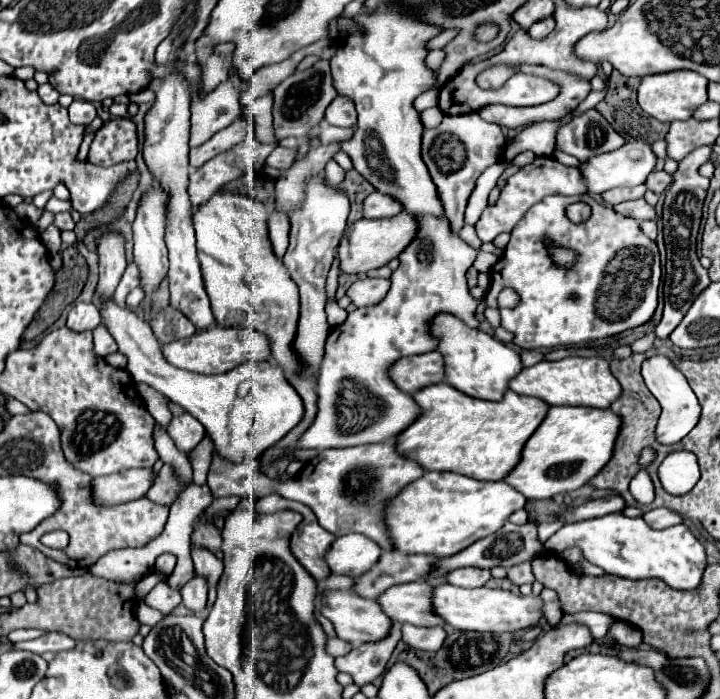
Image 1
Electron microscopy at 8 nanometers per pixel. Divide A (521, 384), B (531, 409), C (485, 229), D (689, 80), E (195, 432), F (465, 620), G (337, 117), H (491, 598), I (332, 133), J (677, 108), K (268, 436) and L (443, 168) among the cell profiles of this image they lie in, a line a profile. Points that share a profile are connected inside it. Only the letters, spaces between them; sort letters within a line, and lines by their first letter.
A
B
C
D J
E
F H
G
I
K
L

